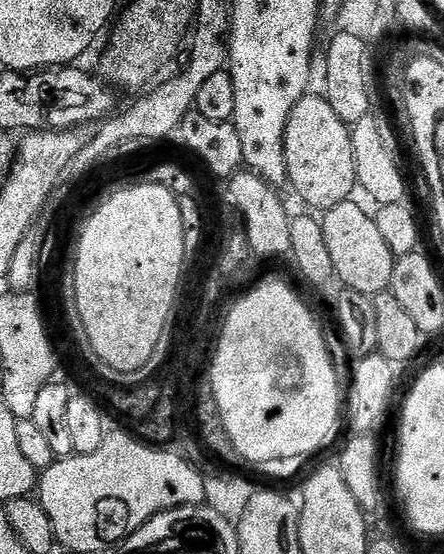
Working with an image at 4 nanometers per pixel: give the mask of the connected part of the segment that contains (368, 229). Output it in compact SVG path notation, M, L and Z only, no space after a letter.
M353 202L336 203L324 212L325 217L320 220L323 235L334 263L334 276L338 280L341 278L348 290L362 297L376 297L389 291L395 256L387 241L383 241L383 233L379 233L376 218Z

